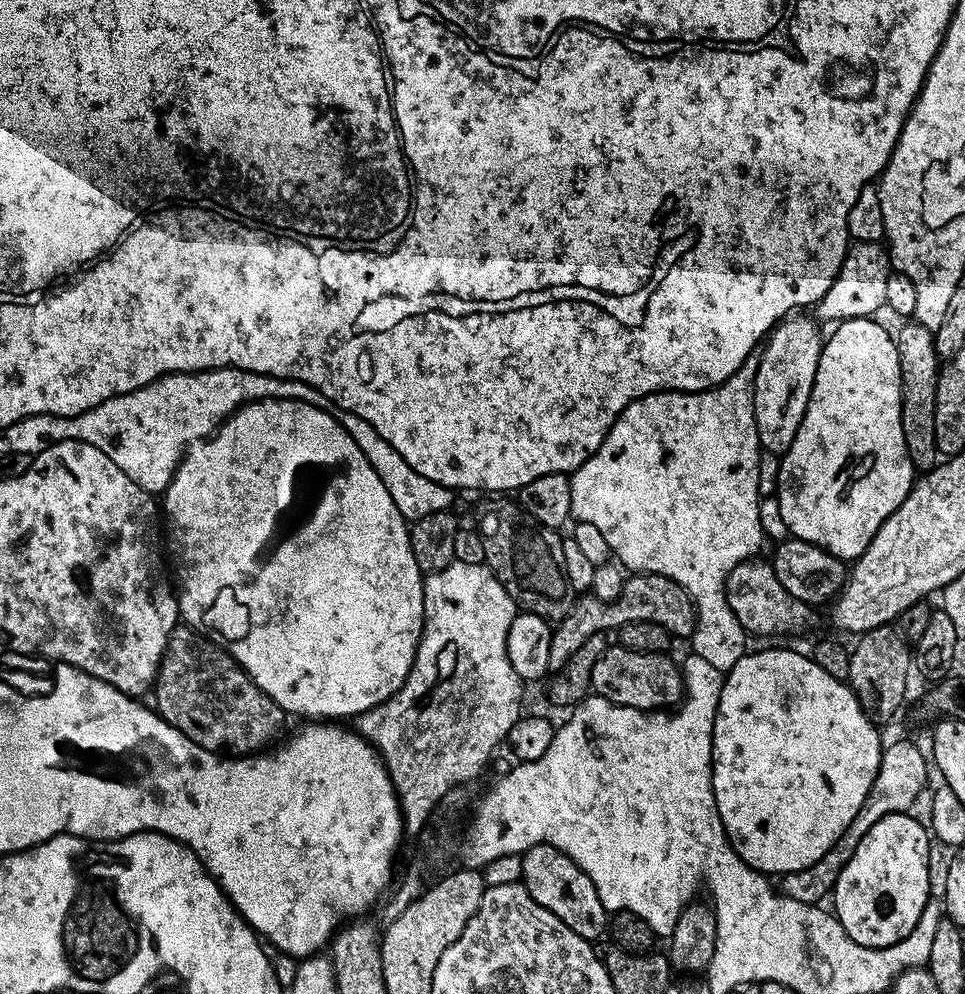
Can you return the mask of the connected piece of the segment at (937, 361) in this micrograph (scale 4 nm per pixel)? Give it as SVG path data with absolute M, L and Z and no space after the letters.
M915 322L901 324L904 325L900 329L895 329L894 339L900 367L902 434L906 438L906 450L913 469L923 474L936 467L940 458L934 438L934 402L936 378L942 367L942 360L936 354L936 338L933 332Z

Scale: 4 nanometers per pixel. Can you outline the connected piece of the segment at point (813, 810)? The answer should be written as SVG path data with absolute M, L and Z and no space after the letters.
M791 646L764 648L761 652L749 651L727 672L722 694L718 698L718 710L712 731L712 789L725 834L733 850L744 862L763 874L773 874L772 872L785 874L806 870L822 859L850 822L853 822L859 807L866 802L875 776L878 774L882 743L880 744L880 732L875 726L877 727L873 717L864 711L860 699L852 693L845 681L830 678L830 674L826 674L826 670L818 666L818 662L810 662L810 658L798 654Z

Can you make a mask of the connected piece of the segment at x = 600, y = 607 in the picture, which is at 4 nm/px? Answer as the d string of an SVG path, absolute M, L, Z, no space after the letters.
M653 572L629 575L622 586L622 594L618 594L614 602L607 604L597 596L584 594L573 603L565 616L552 628L549 669L561 668L570 654L574 654L574 650L578 650L578 646L582 646L582 642L586 642L586 638L595 632L607 633L608 628L616 630L626 622L658 622L658 626L665 628L674 638L688 638L696 628L696 608L687 590L670 578Z

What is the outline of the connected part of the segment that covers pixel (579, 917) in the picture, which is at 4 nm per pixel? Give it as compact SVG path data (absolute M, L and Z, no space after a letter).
M535 844L523 853L521 874L522 883L530 898L534 898L538 906L550 910L550 914L566 922L566 926L570 926L574 934L589 942L599 941L605 935L610 923L610 913L602 906L602 898L598 898L594 882L590 882L587 874L569 856L562 854L562 850L549 844Z

